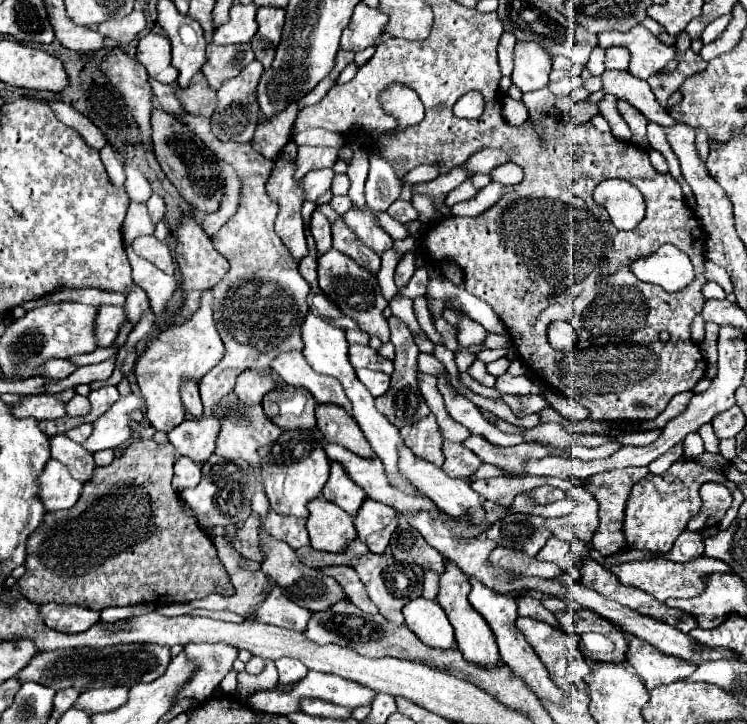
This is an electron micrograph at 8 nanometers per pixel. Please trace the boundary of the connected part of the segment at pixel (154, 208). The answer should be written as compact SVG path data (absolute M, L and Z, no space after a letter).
M151 194L151 198L147 200L147 208L149 208L149 216L153 222L159 222L165 214L165 204L163 204L163 198L157 196L157 194Z

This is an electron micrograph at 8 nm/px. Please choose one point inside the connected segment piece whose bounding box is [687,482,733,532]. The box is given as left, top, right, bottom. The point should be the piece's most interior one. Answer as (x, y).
(716, 498)

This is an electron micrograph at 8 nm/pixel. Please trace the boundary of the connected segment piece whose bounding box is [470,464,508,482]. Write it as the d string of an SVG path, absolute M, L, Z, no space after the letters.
M482 464L470 478L470 481L473 482L478 479L489 479L495 478L498 476L508 475L507 472L501 471L497 466L491 466L491 464Z

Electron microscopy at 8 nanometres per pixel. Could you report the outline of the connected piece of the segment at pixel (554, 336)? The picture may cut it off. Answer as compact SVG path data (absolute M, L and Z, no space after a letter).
M561 320L549 324L547 336L549 336L549 344L557 350L569 350L577 342L577 334L575 334L573 326L569 322L561 322Z

